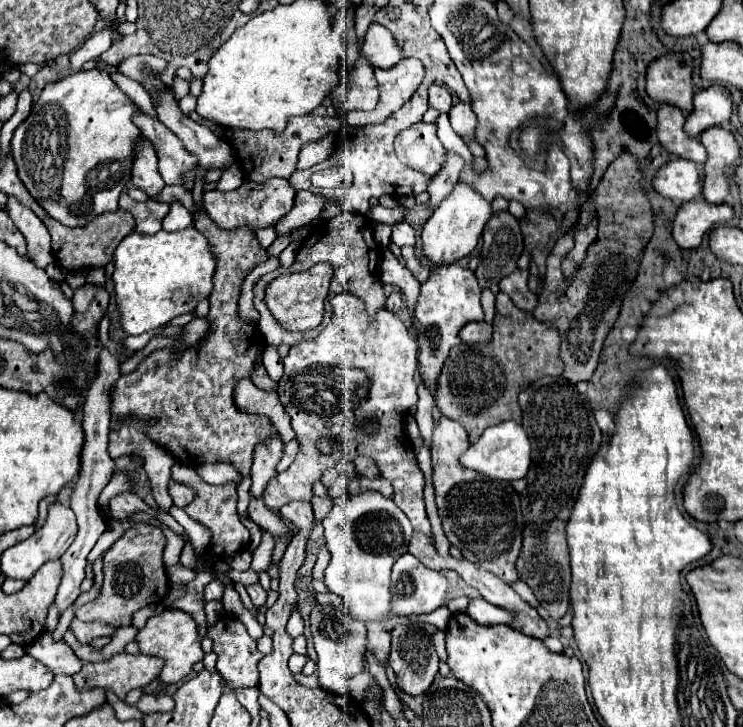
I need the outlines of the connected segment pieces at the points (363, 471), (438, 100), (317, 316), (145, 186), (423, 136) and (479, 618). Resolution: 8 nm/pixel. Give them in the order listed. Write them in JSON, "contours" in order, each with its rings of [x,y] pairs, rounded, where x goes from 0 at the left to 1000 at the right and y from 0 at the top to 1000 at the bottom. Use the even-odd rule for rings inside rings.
{"contours":[[[[491,627],[478,630],[478,644],[489,657],[497,657],[497,660],[510,657],[510,646],[507,646],[507,641],[505,641],[505,635],[499,630],[491,630]]],[[[580,116],[577,121],[577,146],[591,151],[591,154],[604,154],[610,146],[607,127],[591,116]]],[[[429,360],[413,374],[394,374],[386,380],[376,380],[362,391],[362,404],[357,404],[357,418],[370,435],[370,440],[389,457],[410,457],[421,454],[435,443],[435,415],[445,399],[445,363]]],[[[192,195],[184,204],[184,217],[182,217],[182,231],[179,231],[179,253],[184,259],[190,259],[192,264],[198,264],[198,270],[203,275],[209,275],[217,267],[217,261],[222,259],[219,245],[214,242],[214,234],[211,234],[209,204],[203,204],[201,195]]],[[[561,168],[542,179],[532,193],[532,209],[537,220],[567,239],[585,242],[585,237],[591,237],[591,226],[596,226],[599,206],[585,179],[585,171],[572,168]]],[[[637,823],[637,825],[631,828],[626,845],[634,845],[634,850],[637,850],[642,858],[650,858],[650,861],[685,858],[688,850],[690,850],[688,842],[664,834],[664,831],[658,831],[655,825],[650,825],[650,823]]]]}

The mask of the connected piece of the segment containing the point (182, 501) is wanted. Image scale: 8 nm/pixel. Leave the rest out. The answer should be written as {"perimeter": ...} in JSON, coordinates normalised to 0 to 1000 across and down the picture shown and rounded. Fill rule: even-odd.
{"perimeter":[[[230,660],[230,666],[227,666],[227,680],[230,680],[233,693],[236,693],[238,699],[249,699],[249,696],[257,693],[257,691],[262,688],[262,682],[265,682],[265,677],[262,677],[257,669],[241,666],[241,663],[236,663],[236,660]]]}

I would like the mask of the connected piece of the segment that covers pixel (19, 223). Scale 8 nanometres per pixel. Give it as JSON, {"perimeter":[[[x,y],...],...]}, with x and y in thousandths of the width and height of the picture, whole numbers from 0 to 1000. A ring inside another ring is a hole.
{"perimeter":[[[9,270],[9,283],[7,283],[12,300],[17,308],[28,316],[28,322],[36,327],[36,349],[39,355],[61,369],[63,363],[74,360],[74,352],[69,347],[69,325],[61,308],[44,294],[42,286],[31,283],[20,270]]]}

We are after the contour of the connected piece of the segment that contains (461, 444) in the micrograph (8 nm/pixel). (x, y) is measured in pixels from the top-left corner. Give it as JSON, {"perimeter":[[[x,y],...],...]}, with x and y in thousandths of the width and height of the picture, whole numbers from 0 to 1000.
{"perimeter":[[[594,575],[583,591],[580,627],[583,627],[583,669],[588,702],[596,718],[602,743],[620,757],[620,762],[672,792],[682,803],[690,803],[699,792],[693,773],[699,768],[704,746],[704,707],[699,680],[685,663],[658,660],[639,646],[631,646],[620,638],[620,624],[631,616],[631,600],[626,589],[604,575]]]}

